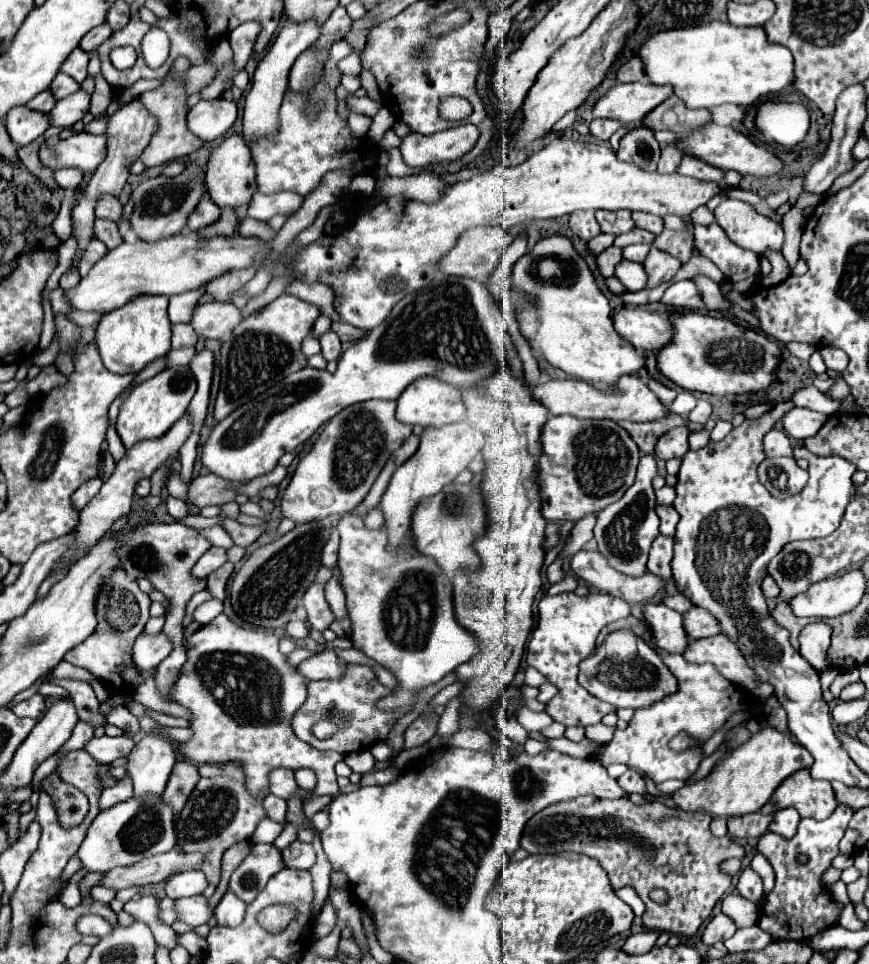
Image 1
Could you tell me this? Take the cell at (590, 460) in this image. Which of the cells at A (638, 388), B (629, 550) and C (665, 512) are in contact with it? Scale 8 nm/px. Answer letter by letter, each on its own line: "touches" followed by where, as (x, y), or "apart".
A: touches (585, 418)
B: touches (626, 490)
C: apart

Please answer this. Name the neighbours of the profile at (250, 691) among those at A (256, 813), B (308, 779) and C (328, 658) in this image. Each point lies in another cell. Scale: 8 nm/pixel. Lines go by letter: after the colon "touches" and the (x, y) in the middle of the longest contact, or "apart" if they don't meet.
A: touches (243, 779)
B: touches (312, 771)
C: touches (301, 673)

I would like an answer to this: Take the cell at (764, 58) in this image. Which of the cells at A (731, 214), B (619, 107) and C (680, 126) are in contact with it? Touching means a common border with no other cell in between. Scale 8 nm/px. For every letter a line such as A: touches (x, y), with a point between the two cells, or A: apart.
A: apart
B: touches (662, 84)
C: touches (683, 100)

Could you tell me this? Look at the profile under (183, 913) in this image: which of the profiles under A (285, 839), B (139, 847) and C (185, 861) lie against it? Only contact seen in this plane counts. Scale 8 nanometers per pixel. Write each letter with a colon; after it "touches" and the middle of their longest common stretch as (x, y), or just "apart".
A: apart
B: apart
C: apart

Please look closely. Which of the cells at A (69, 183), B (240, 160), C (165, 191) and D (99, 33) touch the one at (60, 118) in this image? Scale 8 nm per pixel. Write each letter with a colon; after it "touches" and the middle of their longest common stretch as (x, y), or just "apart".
A: apart
B: apart
C: apart
D: apart

